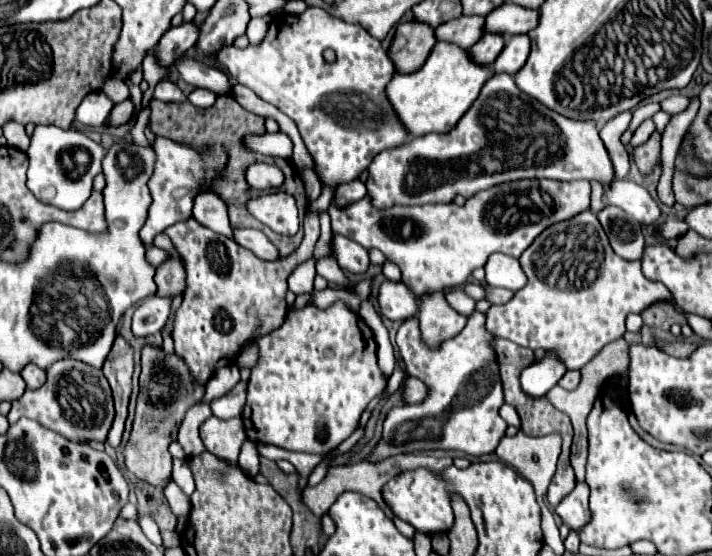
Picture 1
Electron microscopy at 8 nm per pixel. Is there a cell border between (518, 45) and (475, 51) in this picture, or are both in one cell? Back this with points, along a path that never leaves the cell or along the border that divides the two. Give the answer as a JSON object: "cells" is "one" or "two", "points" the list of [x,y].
{"cells":"two","points":[[491,66],[494,63],[494,60],[496,60],[496,58],[500,55],[500,52],[503,51],[506,38]]}

